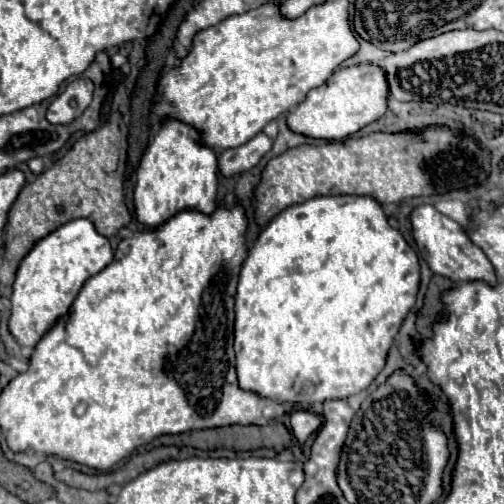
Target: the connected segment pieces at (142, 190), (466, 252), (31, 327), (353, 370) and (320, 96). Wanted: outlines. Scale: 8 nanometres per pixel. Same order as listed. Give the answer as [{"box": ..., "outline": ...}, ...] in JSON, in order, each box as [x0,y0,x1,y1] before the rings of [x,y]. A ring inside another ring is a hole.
[{"box":[134,120,216,230],"outline":[[[164,120],[162,130],[154,136],[154,142],[146,150],[140,160],[136,172],[136,202],[134,212],[140,224],[148,230],[162,226],[166,220],[176,216],[182,210],[198,210],[202,214],[210,214],[216,210],[216,154],[198,144],[198,132],[178,120]]]},{"box":[410,204,494,284],"outline":[[[430,204],[416,206],[410,214],[410,222],[412,222],[412,236],[416,240],[416,246],[434,274],[446,276],[452,282],[486,280],[488,284],[494,284],[494,268],[490,260],[486,260],[486,254],[480,248],[474,248],[474,244],[470,242],[470,238],[466,236],[466,232],[458,222],[440,214]]]},{"box":[8,218,114,346],"outline":[[[86,218],[70,220],[58,226],[54,232],[38,240],[30,252],[22,258],[16,280],[12,284],[12,310],[8,320],[8,330],[20,346],[36,346],[38,340],[54,326],[54,322],[64,316],[82,284],[104,270],[114,258],[108,238],[100,236],[94,224]]]},{"box":[234,196,420,404],"outline":[[[320,196],[310,198],[302,204],[290,206],[282,210],[256,238],[250,246],[246,260],[242,262],[238,286],[236,286],[236,304],[234,304],[234,354],[236,354],[236,372],[238,384],[246,392],[254,392],[258,396],[278,400],[278,402],[294,402],[294,404],[312,404],[326,400],[344,400],[352,394],[366,390],[372,380],[380,374],[386,364],[388,348],[394,336],[400,330],[402,320],[408,310],[416,302],[416,294],[420,288],[420,264],[416,252],[406,244],[402,234],[390,228],[388,218],[382,206],[370,196]]]},{"box":[286,64,388,140],"outline":[[[358,64],[336,70],[322,86],[312,88],[308,96],[286,116],[286,126],[294,134],[316,140],[344,140],[360,128],[376,122],[386,112],[388,84],[384,70],[374,64]]]}]

